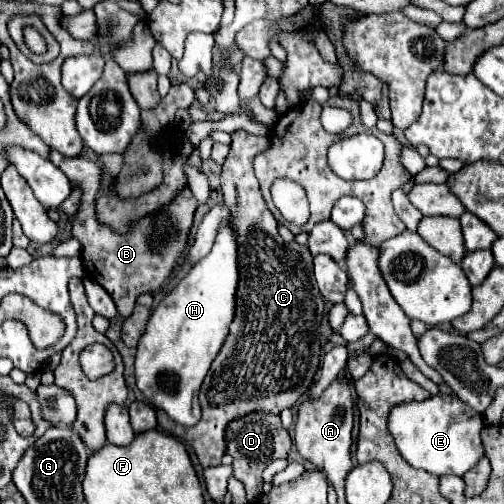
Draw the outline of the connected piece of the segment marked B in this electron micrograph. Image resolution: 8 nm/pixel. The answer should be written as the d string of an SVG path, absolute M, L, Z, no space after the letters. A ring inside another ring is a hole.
M51 152L51 162L61 168L61 172L71 180L71 188L81 190L79 210L73 216L73 236L83 244L81 260L85 276L99 282L109 296L113 298L119 314L123 318L133 314L135 302L143 292L155 292L173 272L177 260L187 252L187 236L193 224L193 214L199 206L189 186L185 186L175 198L165 204L161 210L149 214L147 218L131 222L125 234L117 234L107 224L95 218L95 196L101 186L103 168L97 162L91 162L83 156L65 158L59 152Z

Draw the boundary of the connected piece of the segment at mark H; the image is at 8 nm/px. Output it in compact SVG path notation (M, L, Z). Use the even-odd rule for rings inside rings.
M227 224L219 230L213 250L159 302L145 334L139 338L135 358L137 388L149 404L165 410L177 424L193 426L201 420L197 394L235 316L237 282L237 244L233 228Z

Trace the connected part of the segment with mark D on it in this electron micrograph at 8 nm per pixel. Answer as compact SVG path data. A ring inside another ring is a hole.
M257 412L233 422L227 428L227 454L233 456L233 474L245 484L249 502L257 500L263 494L262 474L265 466L277 458L287 458L289 450L291 438L289 432L281 426L279 416Z

